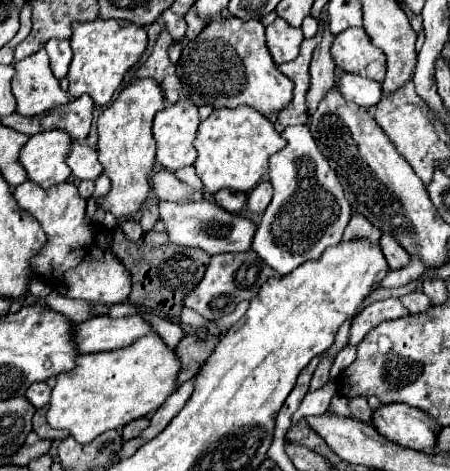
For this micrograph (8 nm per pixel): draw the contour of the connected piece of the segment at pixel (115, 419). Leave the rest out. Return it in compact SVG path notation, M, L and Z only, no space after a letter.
M151 333L151 337L141 337L141 341L129 345L129 349L81 355L73 371L57 375L47 423L53 429L67 429L77 443L93 441L109 429L125 427L133 419L147 417L151 411L159 409L175 391L173 381L179 367L175 353L155 333Z

